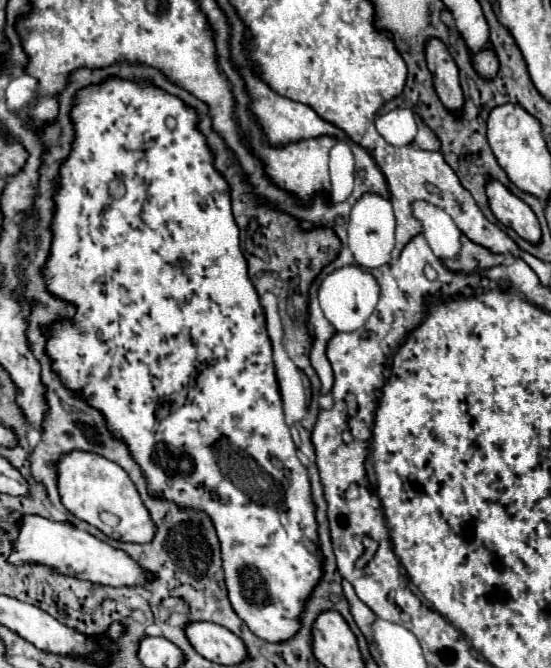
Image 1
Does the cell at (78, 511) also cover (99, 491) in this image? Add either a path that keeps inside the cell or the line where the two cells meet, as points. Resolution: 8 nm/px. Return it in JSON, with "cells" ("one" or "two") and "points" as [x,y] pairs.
{"cells":"one","points":[[83,512]]}

